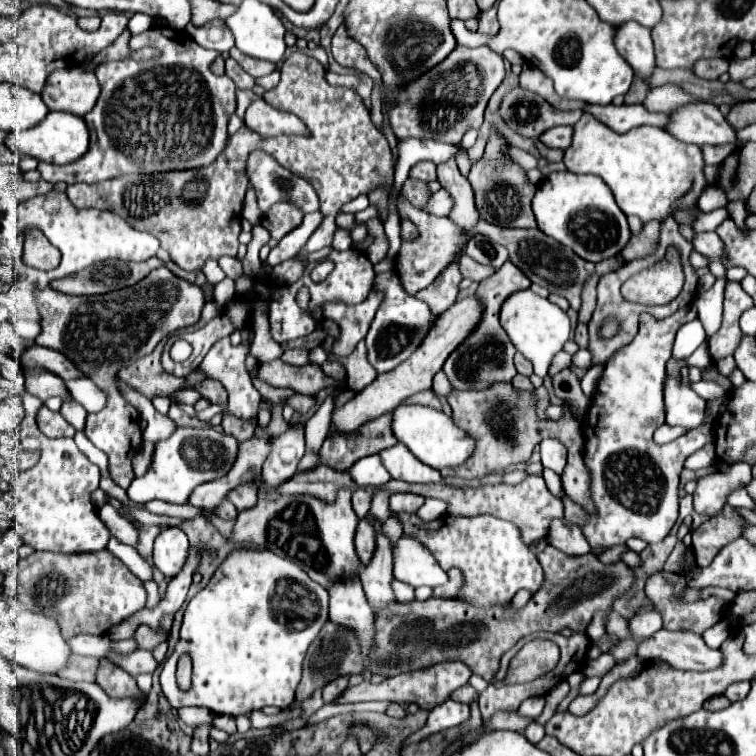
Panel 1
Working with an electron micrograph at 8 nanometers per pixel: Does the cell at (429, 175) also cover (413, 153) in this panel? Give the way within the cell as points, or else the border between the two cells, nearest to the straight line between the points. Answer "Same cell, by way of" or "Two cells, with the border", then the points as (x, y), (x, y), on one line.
Two cells, with the border (408, 178), (408, 174), (411, 170), (411, 167), (418, 165), (420, 162), (432, 161), (432, 164), (435, 164), (436, 166)

